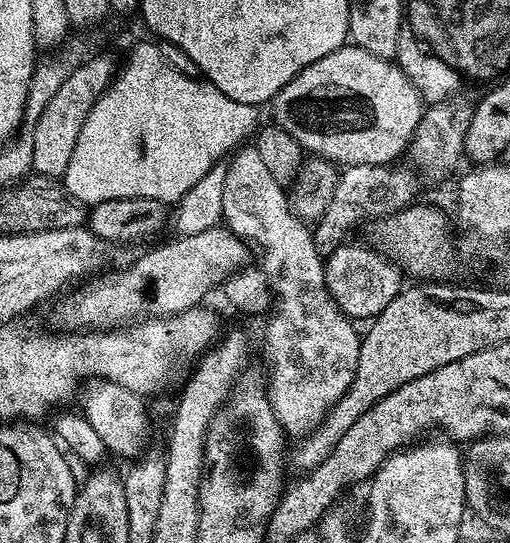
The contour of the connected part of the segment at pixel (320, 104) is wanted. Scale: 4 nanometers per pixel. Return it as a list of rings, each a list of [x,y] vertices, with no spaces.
[[[355,45],[340,47],[322,57],[322,61],[314,61],[314,65],[302,69],[302,73],[293,77],[276,94],[271,104],[276,114],[275,126],[286,129],[286,133],[290,133],[290,137],[294,137],[305,152],[347,166],[391,164],[399,160],[396,158],[409,150],[418,121],[424,116],[425,106],[420,91],[399,65],[391,59],[374,57],[374,53],[366,53],[366,49]]]

